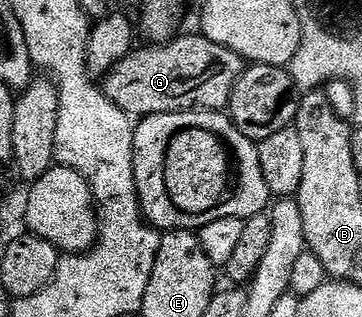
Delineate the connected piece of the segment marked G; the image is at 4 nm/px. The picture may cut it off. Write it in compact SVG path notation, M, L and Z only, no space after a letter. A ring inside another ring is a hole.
M202 34L183 35L176 35L175 39L160 43L158 46L136 47L130 51L124 60L106 74L105 95L132 118L170 112L217 112L226 109L231 103L233 86L245 67L243 57L225 46L217 46L217 42L205 38Z

